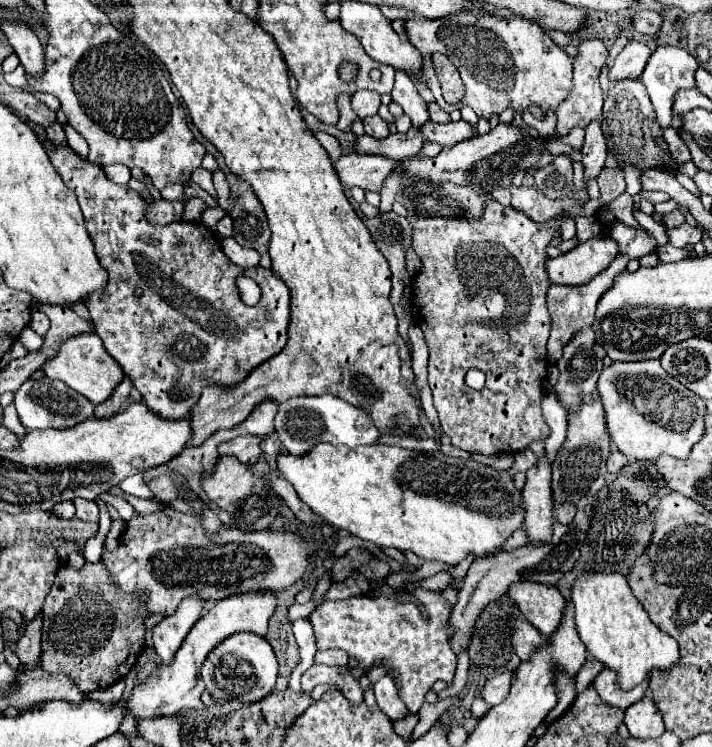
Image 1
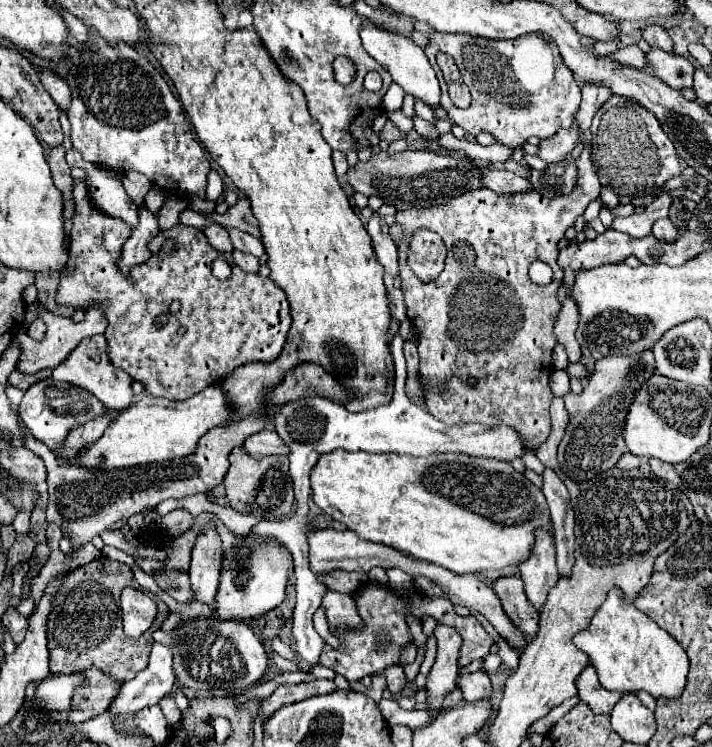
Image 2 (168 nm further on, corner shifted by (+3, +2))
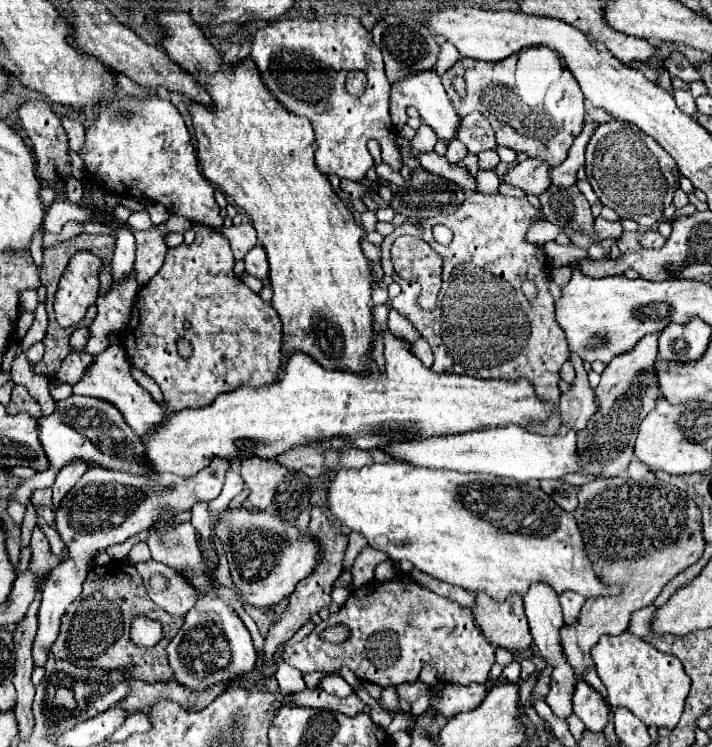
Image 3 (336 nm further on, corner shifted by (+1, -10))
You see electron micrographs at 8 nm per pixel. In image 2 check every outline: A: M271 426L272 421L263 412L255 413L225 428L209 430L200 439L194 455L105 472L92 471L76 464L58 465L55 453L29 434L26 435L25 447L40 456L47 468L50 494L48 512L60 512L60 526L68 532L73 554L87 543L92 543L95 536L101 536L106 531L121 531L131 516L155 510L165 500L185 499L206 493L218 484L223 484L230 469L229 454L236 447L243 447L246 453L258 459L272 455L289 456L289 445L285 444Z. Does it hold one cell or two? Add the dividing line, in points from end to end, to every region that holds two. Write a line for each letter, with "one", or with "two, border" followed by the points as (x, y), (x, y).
A: two, border (270, 427), (250, 435), (243, 442), (243, 446)

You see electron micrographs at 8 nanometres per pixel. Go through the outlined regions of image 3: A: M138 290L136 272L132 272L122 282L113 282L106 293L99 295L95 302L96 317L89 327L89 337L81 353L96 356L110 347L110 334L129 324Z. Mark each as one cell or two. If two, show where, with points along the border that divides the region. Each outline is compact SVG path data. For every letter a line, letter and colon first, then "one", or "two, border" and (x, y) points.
A: one

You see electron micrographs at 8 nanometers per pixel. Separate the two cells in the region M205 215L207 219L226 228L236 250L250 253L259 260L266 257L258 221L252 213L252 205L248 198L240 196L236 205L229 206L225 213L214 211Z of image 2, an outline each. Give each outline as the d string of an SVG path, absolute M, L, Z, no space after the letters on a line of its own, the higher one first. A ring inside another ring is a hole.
M240 196L236 205L229 206L225 213L217 213L217 211L205 214L207 219L214 221L216 224L226 228L226 231L237 229L244 233L251 234L255 238L261 238L260 228L257 218L252 213L252 205L250 200L245 196Z
M237 229L228 231L228 235L231 238L234 248L239 252L250 253L259 260L261 260L262 257L266 257L261 238L255 238L255 236L251 236L251 234L244 233Z

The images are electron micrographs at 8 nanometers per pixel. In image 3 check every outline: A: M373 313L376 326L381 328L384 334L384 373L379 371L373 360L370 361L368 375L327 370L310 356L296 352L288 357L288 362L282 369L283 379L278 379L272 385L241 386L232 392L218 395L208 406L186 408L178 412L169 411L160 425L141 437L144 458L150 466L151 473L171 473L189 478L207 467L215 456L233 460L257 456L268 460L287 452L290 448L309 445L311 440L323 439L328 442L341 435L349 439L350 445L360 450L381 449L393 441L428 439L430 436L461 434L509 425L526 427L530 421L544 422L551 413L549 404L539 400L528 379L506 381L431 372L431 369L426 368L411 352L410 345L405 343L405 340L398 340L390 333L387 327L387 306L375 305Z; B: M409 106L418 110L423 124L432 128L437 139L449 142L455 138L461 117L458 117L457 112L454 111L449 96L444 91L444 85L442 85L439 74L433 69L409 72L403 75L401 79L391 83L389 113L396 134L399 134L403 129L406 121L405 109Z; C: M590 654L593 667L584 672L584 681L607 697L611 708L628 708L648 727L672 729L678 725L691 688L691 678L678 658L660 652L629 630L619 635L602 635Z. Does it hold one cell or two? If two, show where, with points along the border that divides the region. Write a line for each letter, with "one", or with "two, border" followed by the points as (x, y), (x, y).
A: one
B: one
C: two, border (594, 666), (600, 681), (607, 696)

